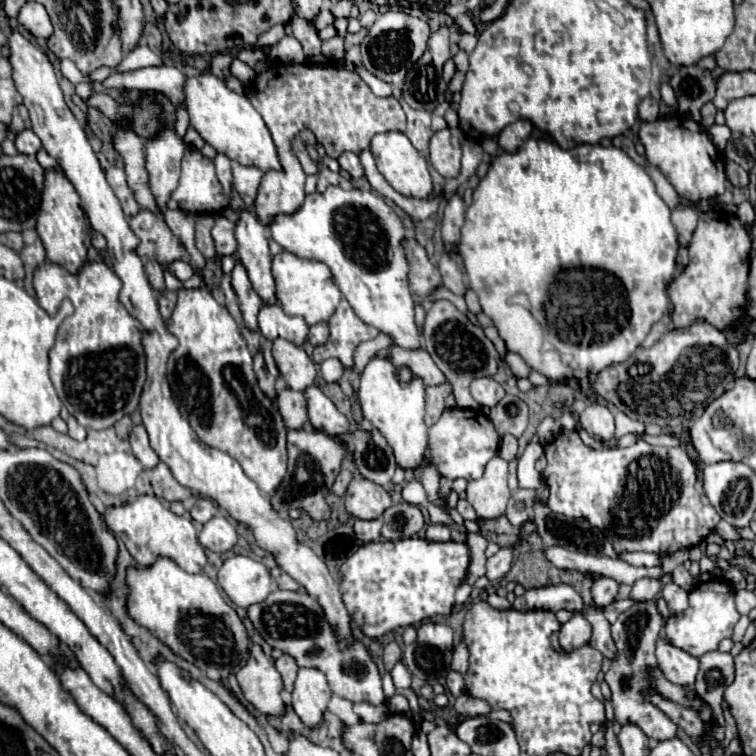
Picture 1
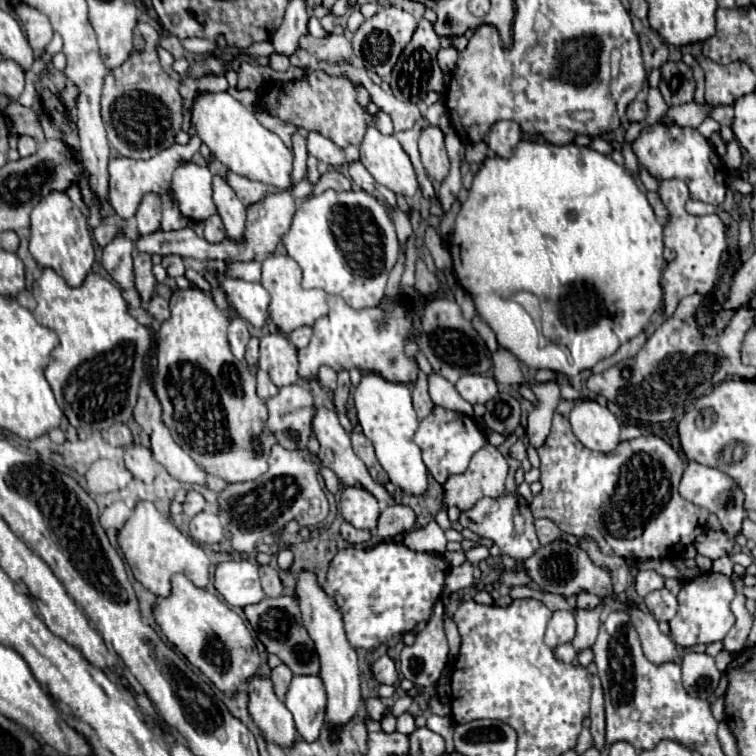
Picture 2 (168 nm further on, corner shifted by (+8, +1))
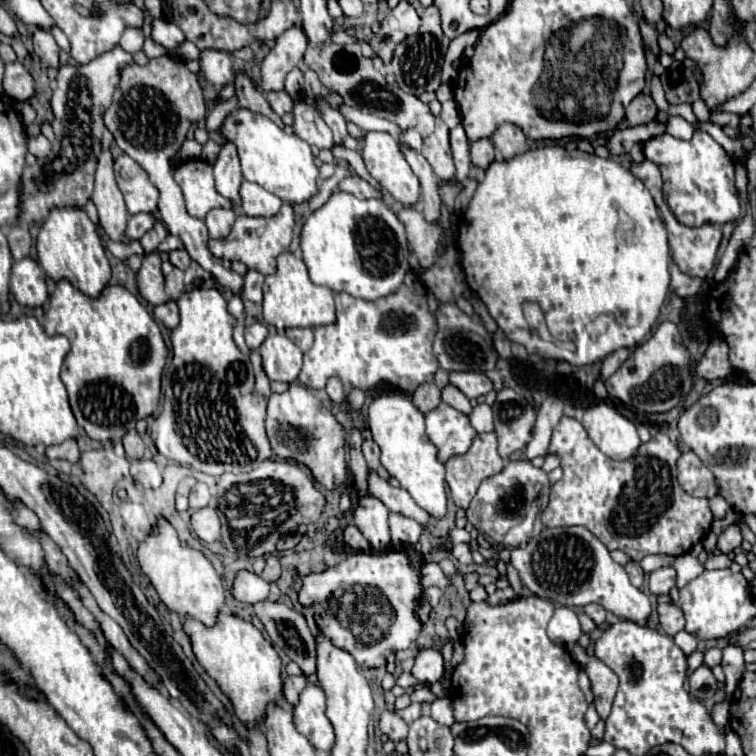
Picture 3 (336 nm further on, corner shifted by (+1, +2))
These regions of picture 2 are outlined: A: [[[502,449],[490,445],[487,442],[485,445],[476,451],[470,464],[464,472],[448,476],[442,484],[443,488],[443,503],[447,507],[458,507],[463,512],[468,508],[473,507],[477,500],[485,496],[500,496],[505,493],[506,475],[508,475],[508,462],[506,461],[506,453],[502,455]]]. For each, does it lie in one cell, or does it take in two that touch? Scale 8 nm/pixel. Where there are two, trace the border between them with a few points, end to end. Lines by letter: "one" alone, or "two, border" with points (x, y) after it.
A: one

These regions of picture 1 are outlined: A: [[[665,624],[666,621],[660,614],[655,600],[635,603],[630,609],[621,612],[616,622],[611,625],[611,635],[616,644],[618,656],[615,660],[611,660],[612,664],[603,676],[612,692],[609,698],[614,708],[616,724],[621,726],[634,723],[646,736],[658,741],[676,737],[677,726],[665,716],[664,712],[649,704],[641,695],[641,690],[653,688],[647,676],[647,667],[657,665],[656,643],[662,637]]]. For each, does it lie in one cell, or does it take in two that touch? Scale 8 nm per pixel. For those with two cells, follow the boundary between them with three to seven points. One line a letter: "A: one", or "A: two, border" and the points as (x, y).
A: one

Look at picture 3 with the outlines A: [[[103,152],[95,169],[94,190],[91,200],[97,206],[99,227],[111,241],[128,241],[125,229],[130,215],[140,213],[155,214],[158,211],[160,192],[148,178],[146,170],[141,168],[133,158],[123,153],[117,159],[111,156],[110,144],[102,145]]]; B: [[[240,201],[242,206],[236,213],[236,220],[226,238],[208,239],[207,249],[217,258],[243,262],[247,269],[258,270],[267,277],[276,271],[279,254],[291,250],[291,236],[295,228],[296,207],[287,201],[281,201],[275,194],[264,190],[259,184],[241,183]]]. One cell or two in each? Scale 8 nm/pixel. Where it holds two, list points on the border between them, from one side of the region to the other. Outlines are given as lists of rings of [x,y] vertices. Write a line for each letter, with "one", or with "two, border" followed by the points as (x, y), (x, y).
A: two, border (114, 159), (113, 173), (116, 184), (122, 194), (126, 211), (130, 214)
B: two, border (282, 201), (277, 212), (272, 215), (248, 215), (240, 210)

